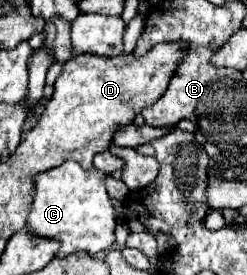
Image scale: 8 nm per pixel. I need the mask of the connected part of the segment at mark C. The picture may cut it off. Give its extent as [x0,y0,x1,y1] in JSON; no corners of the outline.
[28,161,114,257]

